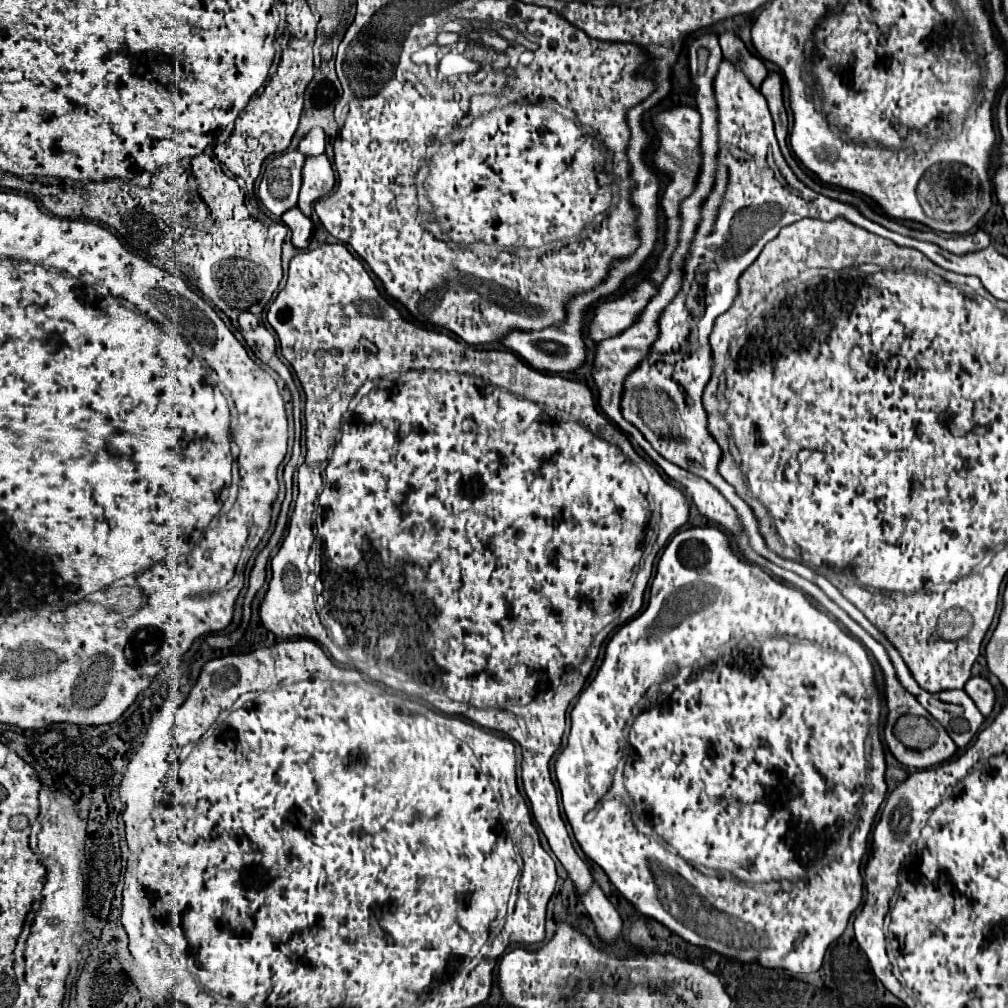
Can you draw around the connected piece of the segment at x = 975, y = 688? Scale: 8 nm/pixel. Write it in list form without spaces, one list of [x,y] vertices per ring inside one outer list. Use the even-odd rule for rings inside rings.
[[[970,678],[966,682],[964,690],[974,700],[978,710],[984,716],[990,716],[990,712],[994,708],[994,702],[996,702],[996,694],[994,694],[994,688],[990,686],[990,682],[986,678]]]

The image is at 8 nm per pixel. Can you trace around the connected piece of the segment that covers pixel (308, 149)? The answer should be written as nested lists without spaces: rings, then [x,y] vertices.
[[[314,128],[308,136],[302,138],[298,150],[304,156],[320,156],[320,154],[324,154],[324,142],[326,142],[324,140],[324,132],[318,130],[318,128]]]

